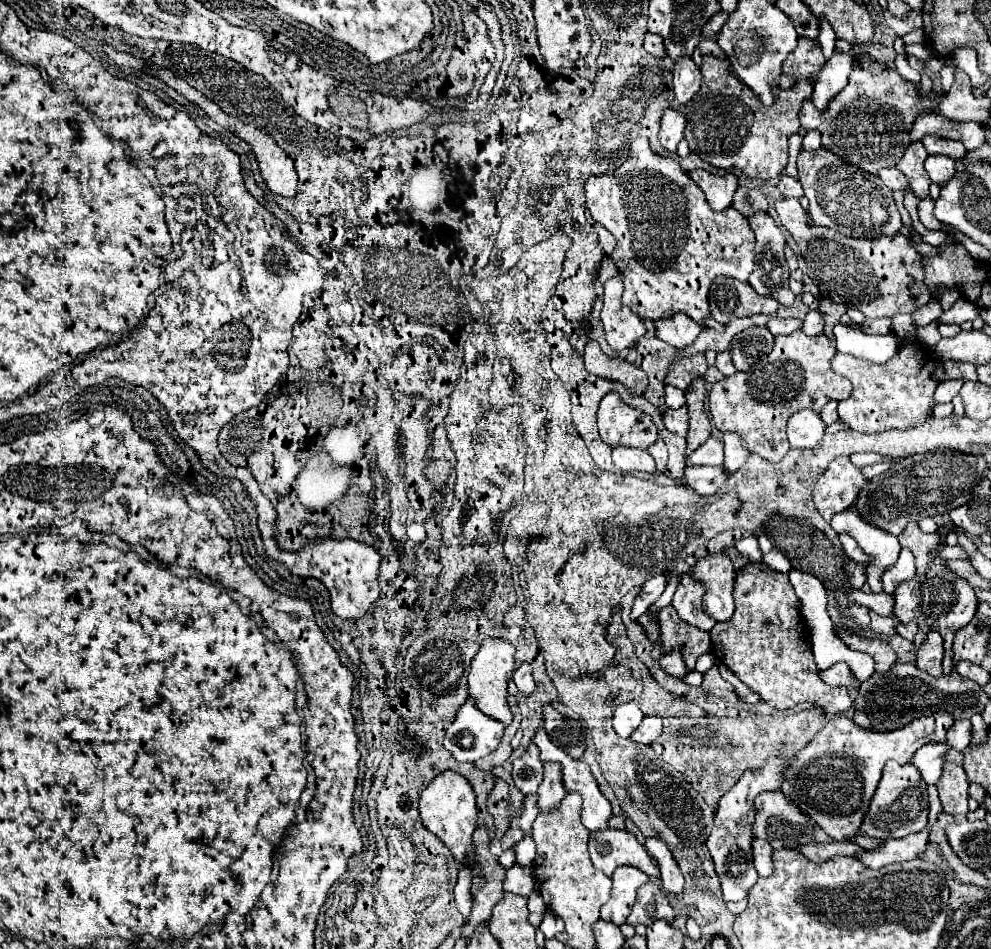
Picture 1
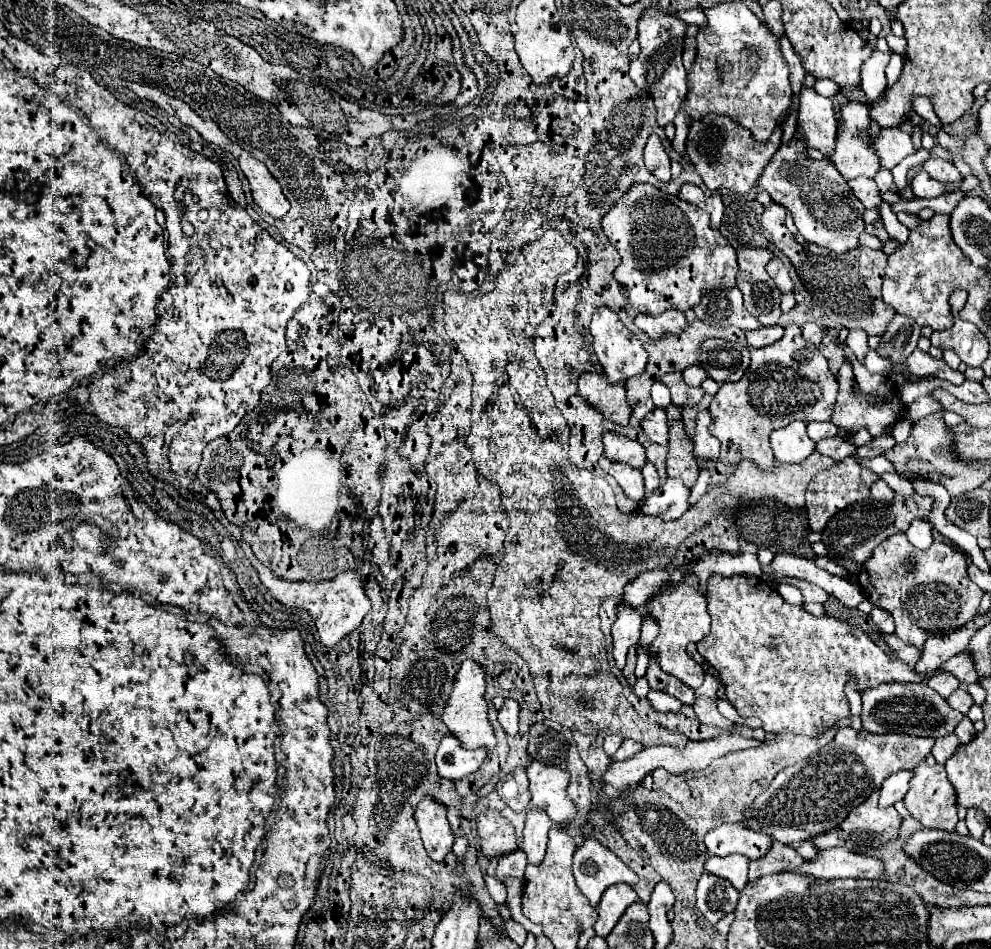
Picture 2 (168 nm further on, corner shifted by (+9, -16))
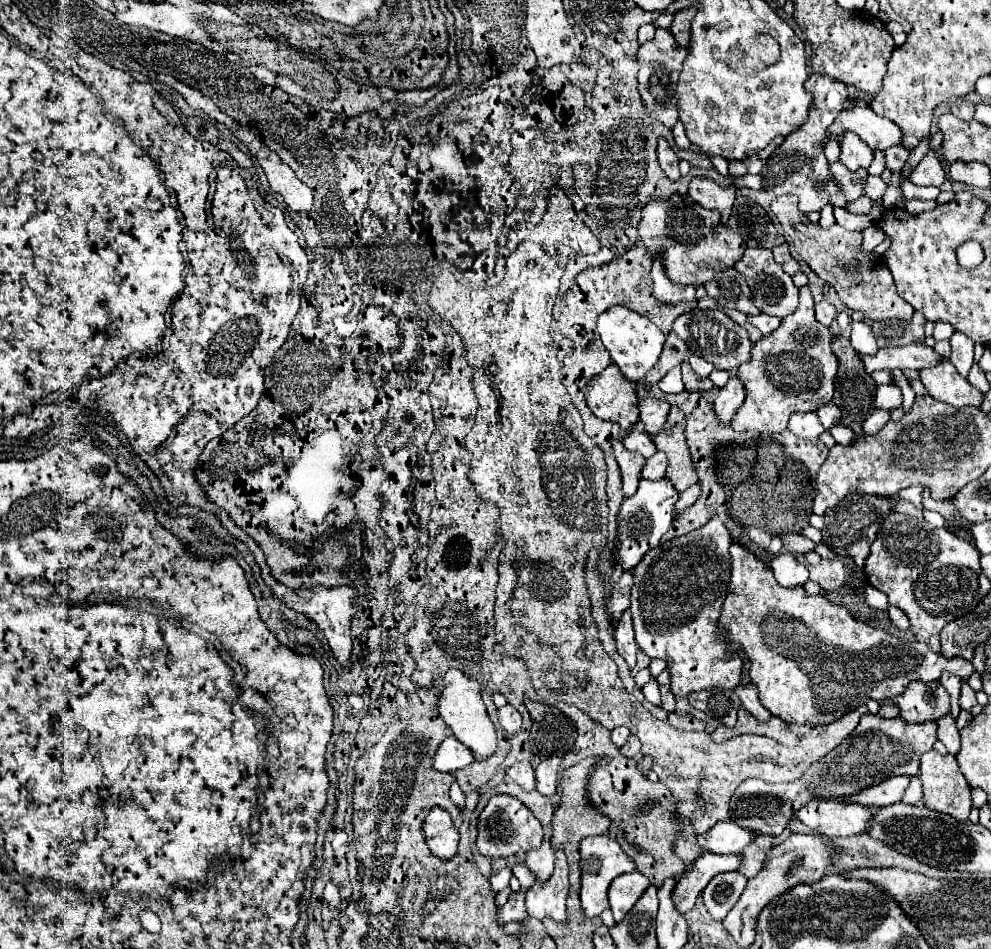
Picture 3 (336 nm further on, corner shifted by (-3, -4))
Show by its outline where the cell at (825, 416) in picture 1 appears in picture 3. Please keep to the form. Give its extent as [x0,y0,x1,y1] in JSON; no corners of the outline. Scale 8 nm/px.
[816,402,840,430]

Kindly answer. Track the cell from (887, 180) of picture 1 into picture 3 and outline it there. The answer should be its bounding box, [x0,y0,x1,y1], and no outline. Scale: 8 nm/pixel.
[830,162,868,202]

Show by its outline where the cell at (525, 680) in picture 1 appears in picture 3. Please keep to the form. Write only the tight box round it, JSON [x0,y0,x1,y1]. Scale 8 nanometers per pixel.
[498,704,522,734]

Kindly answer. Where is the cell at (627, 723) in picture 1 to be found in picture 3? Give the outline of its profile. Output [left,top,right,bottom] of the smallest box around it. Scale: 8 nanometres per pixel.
[610,726,630,746]

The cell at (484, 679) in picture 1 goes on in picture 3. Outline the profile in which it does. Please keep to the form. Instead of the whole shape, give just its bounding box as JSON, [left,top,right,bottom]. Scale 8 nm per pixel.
[438,668,496,760]

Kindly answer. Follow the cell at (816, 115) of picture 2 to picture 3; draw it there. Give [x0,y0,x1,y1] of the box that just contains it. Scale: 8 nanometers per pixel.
[840,132,874,172]

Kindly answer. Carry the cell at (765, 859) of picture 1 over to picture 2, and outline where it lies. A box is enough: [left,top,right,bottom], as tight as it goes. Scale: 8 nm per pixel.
[704,856,750,890]

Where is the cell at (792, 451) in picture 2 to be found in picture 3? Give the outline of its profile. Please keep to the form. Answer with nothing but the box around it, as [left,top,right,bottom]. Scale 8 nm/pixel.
[788,412,824,438]

